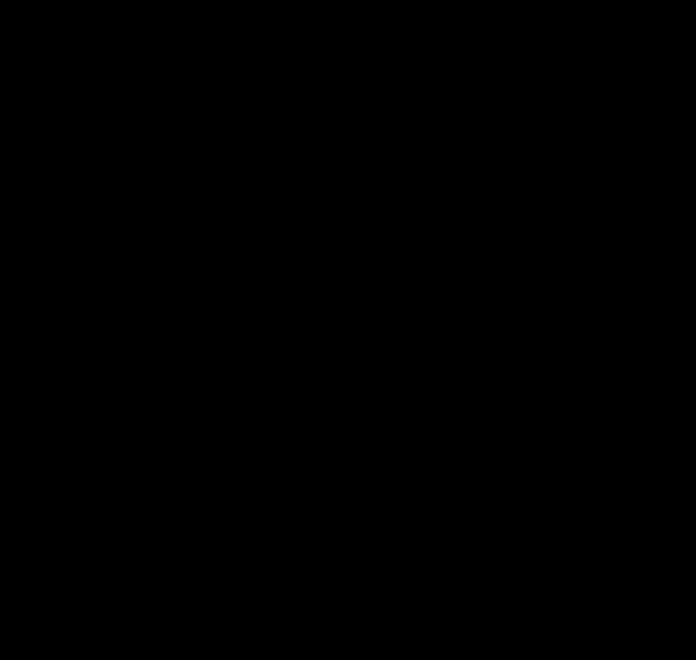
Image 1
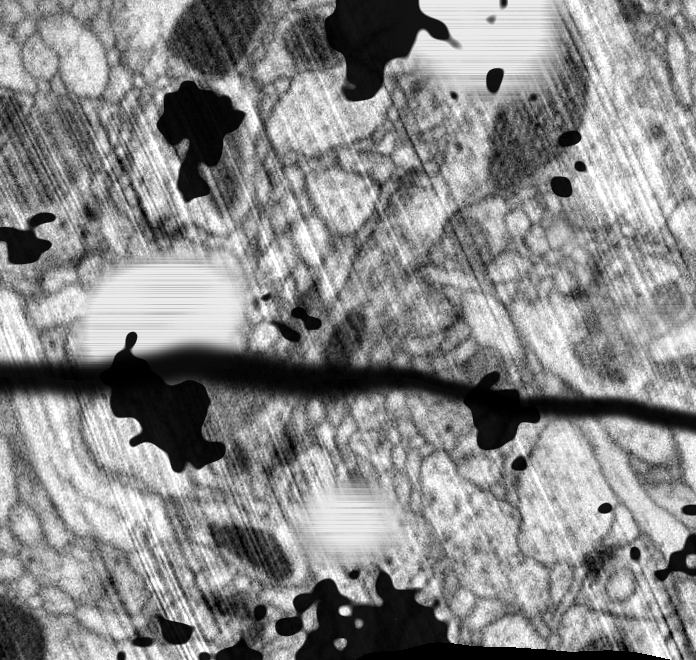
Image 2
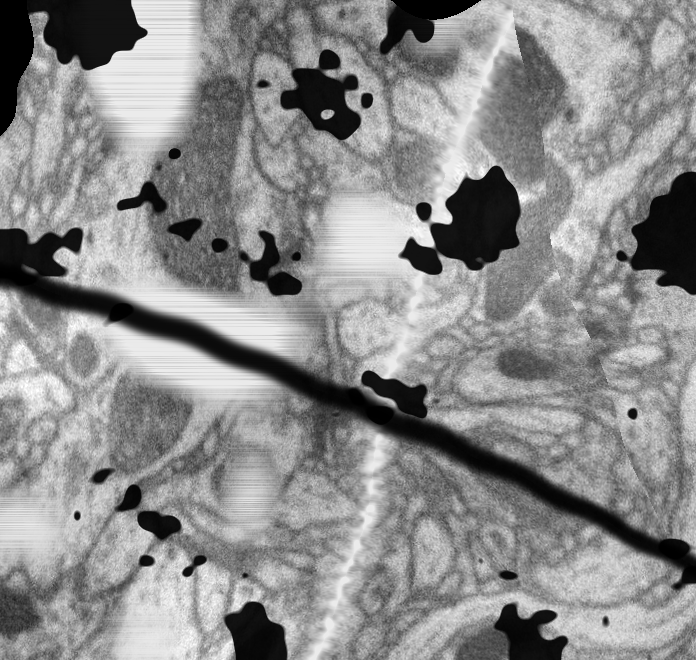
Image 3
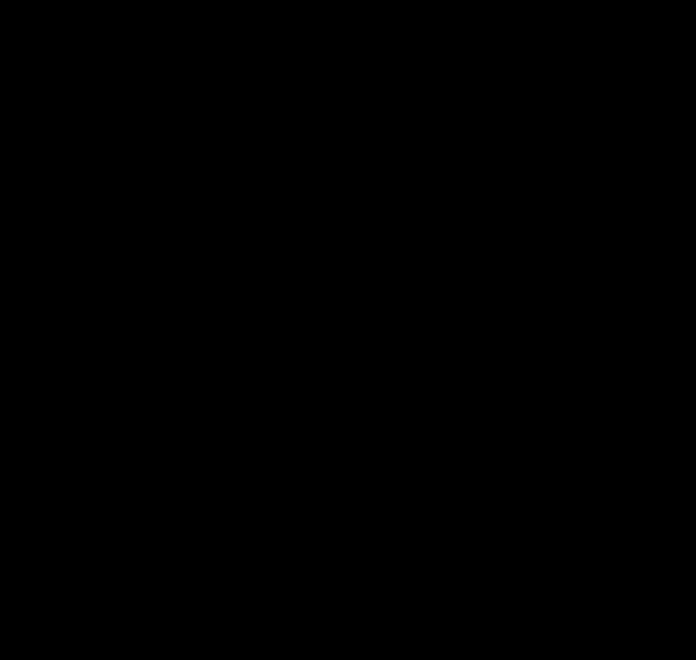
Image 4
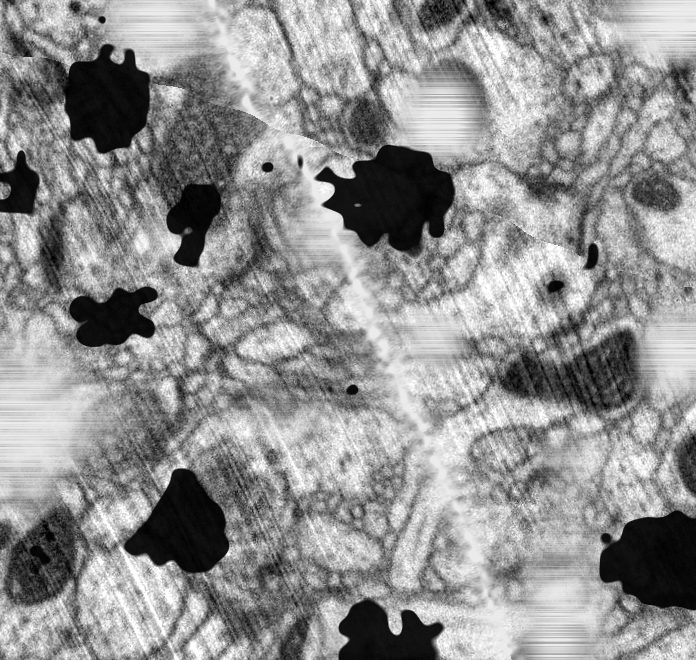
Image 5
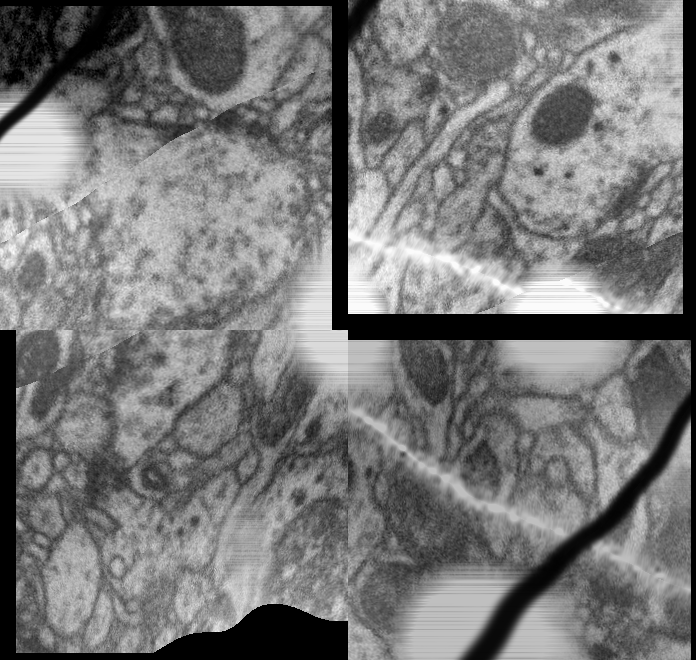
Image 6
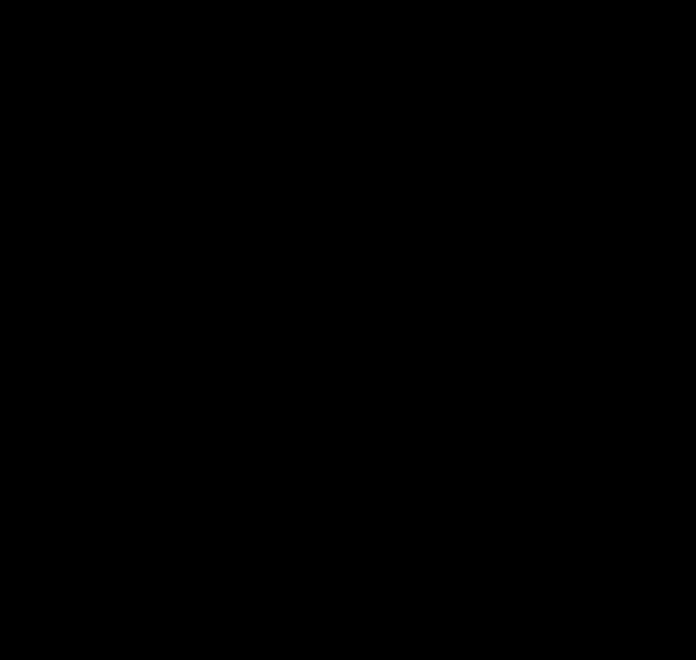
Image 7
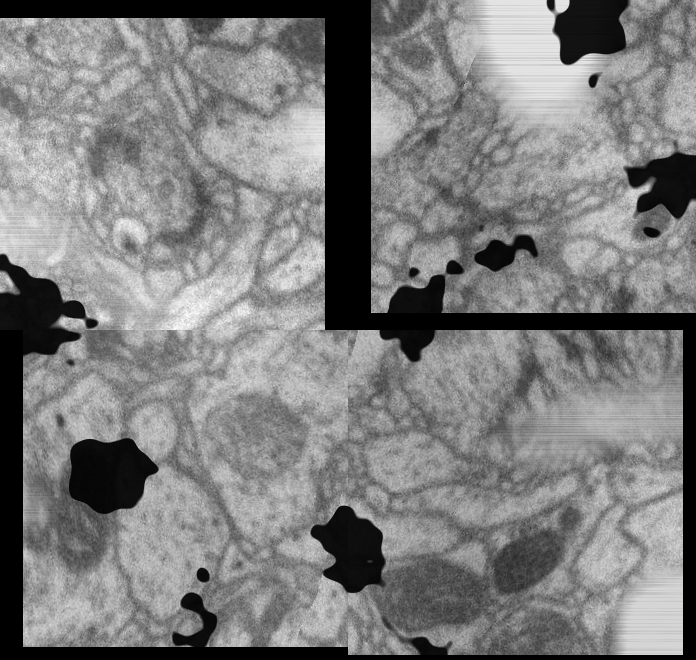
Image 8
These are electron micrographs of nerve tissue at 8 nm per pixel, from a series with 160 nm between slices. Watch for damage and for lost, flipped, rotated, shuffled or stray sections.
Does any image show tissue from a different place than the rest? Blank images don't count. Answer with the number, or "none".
6

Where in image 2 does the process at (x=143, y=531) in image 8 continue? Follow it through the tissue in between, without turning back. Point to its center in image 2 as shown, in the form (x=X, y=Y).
(x=566, y=507)

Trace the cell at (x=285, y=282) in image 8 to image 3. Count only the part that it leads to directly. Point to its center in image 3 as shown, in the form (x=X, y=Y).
(x=365, y=326)

